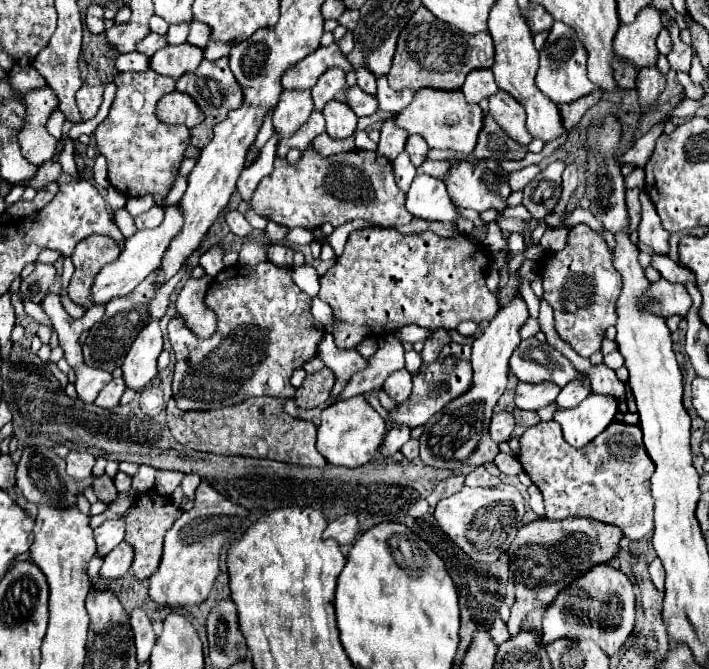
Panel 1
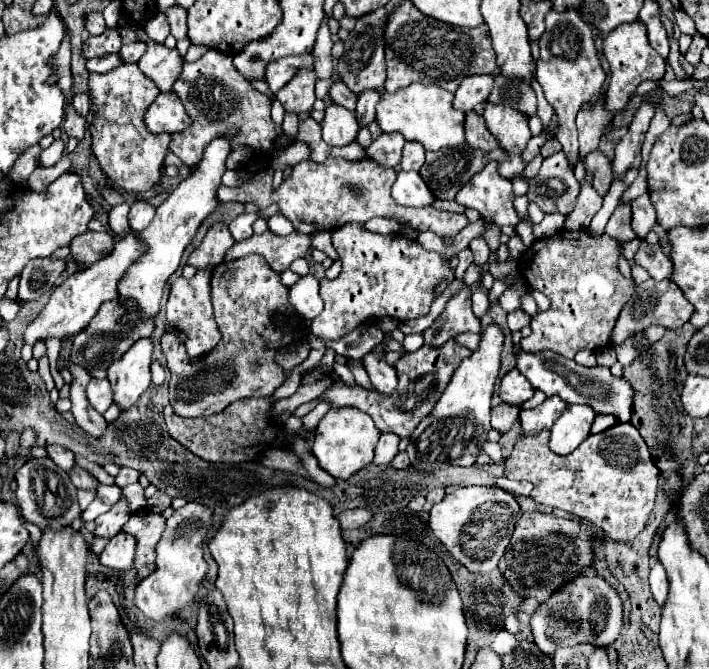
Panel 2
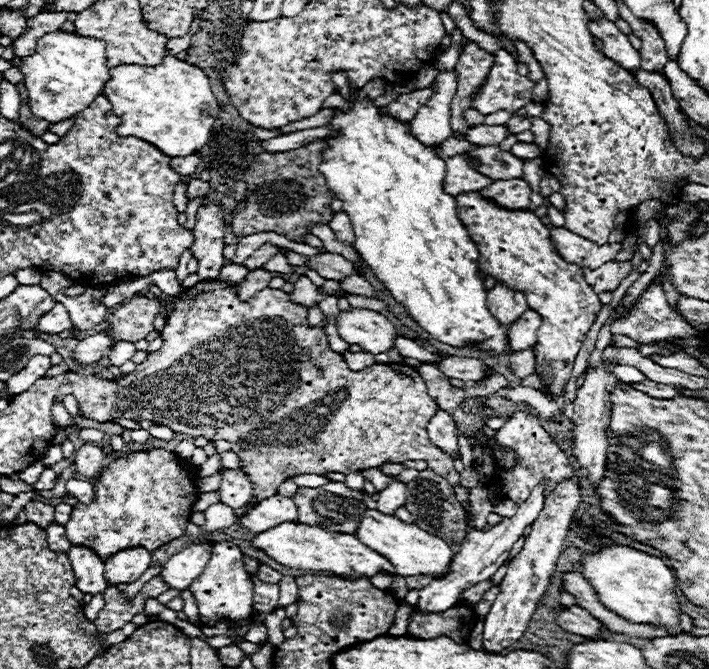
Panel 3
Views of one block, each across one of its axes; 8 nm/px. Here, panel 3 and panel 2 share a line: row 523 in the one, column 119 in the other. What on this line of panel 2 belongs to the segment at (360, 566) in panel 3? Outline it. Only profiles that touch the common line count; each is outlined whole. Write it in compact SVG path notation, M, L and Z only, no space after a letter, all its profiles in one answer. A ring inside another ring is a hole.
M232 136L214 138L206 146L202 160L194 166L194 170L188 174L188 178L184 178L174 188L174 192L168 196L168 200L156 208L156 216L154 216L152 224L138 234L148 244L148 252L120 280L118 294L120 294L120 300L128 300L128 298L134 300L142 318L158 314L158 306L160 306L160 298L162 298L166 280L178 270L182 254L184 254L186 246L194 240L200 224L220 204L216 192L222 186L222 176L226 172L226 160L230 154L232 154Z

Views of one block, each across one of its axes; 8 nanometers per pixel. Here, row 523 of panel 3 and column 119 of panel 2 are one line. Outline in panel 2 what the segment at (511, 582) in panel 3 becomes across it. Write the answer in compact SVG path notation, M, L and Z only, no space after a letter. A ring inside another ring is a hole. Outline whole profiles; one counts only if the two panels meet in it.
M120 532L106 544L104 552L100 554L100 564L112 570L130 570L134 560L134 550L136 550L136 540L130 534Z

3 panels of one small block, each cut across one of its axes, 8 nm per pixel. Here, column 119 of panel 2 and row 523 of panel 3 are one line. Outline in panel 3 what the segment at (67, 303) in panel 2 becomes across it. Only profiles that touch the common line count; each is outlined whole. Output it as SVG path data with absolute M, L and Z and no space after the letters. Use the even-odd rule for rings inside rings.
M276 494L260 502L250 514L244 514L240 518L240 524L252 532L264 532L282 522L296 522L296 518L298 518L298 510L294 500Z

